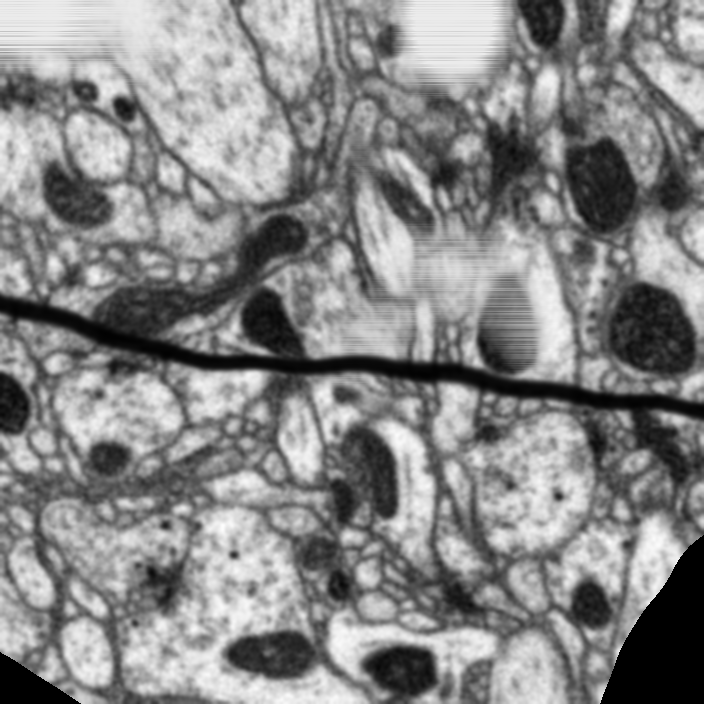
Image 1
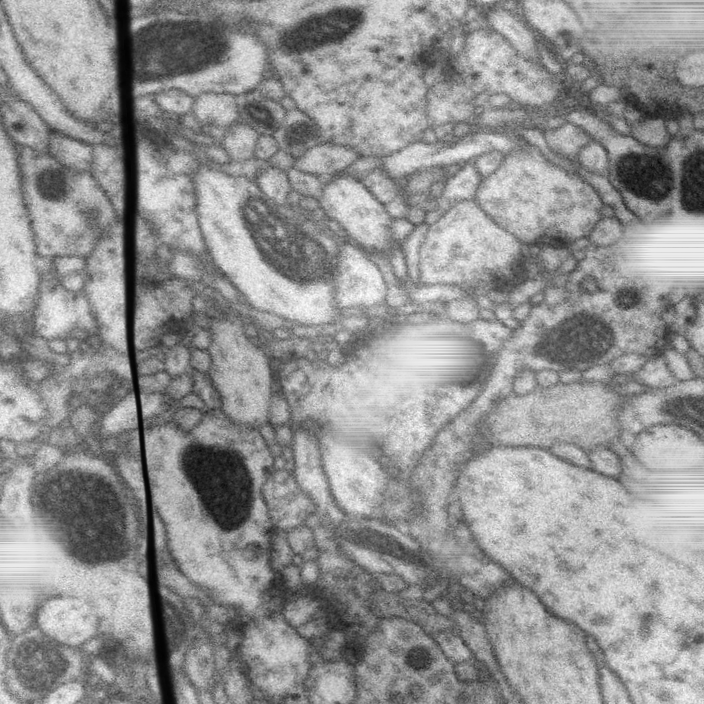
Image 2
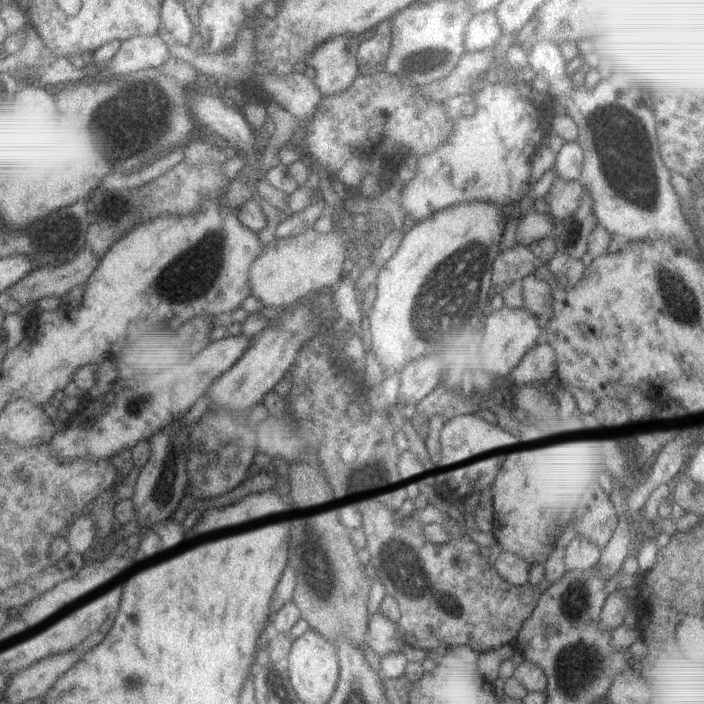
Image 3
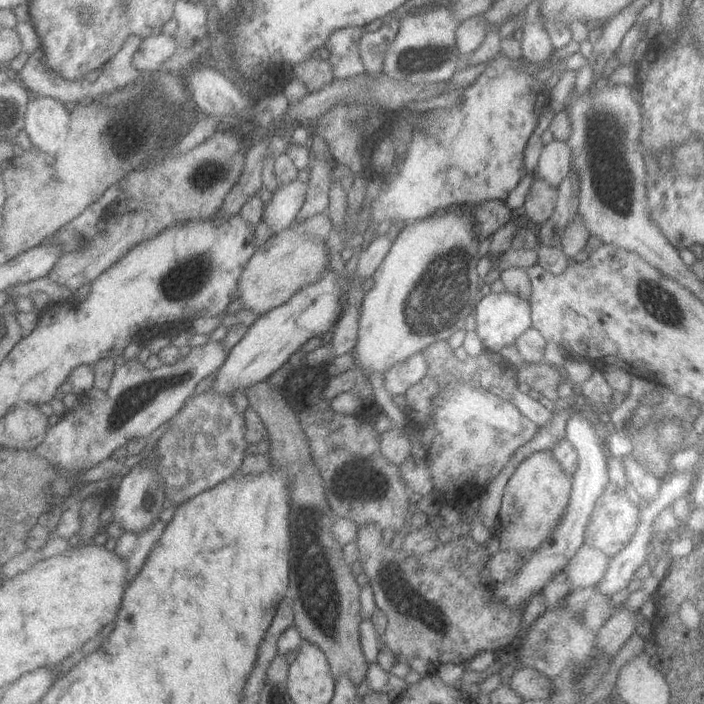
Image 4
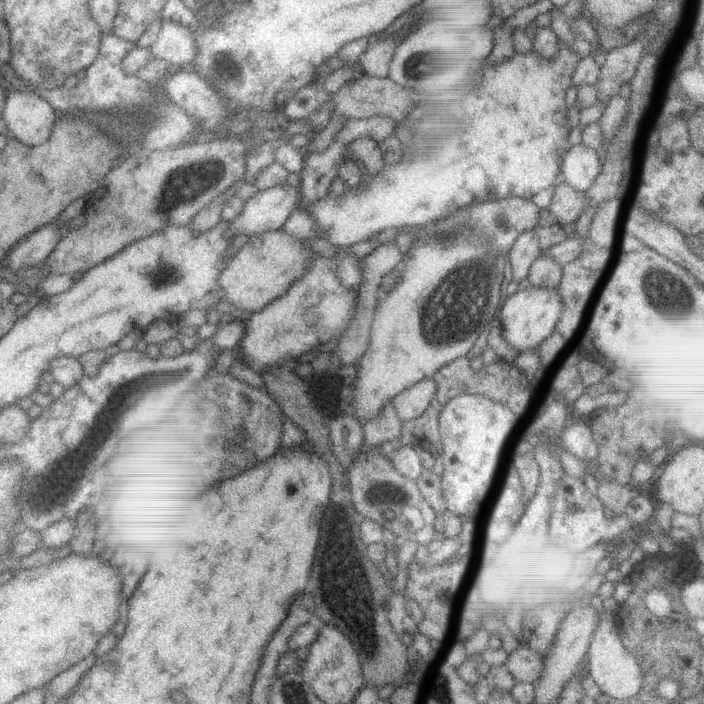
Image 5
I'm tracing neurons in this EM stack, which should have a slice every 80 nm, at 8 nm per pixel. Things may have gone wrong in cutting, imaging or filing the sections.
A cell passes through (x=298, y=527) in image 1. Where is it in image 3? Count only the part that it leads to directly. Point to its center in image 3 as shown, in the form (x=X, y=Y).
(x=536, y=294)

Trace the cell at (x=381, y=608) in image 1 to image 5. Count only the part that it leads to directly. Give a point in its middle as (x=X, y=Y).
(x=567, y=204)

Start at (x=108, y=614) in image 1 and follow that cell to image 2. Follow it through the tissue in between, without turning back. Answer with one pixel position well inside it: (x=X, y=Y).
(x=510, y=24)

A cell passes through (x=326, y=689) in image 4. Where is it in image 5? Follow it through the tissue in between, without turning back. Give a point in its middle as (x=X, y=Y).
(x=334, y=672)

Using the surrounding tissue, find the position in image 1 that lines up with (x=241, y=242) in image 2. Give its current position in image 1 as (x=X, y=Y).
(x=409, y=482)

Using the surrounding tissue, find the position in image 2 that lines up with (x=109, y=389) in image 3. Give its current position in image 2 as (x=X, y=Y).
(x=318, y=600)

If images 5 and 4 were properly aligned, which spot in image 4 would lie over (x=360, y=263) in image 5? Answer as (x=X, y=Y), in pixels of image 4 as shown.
(x=352, y=264)

